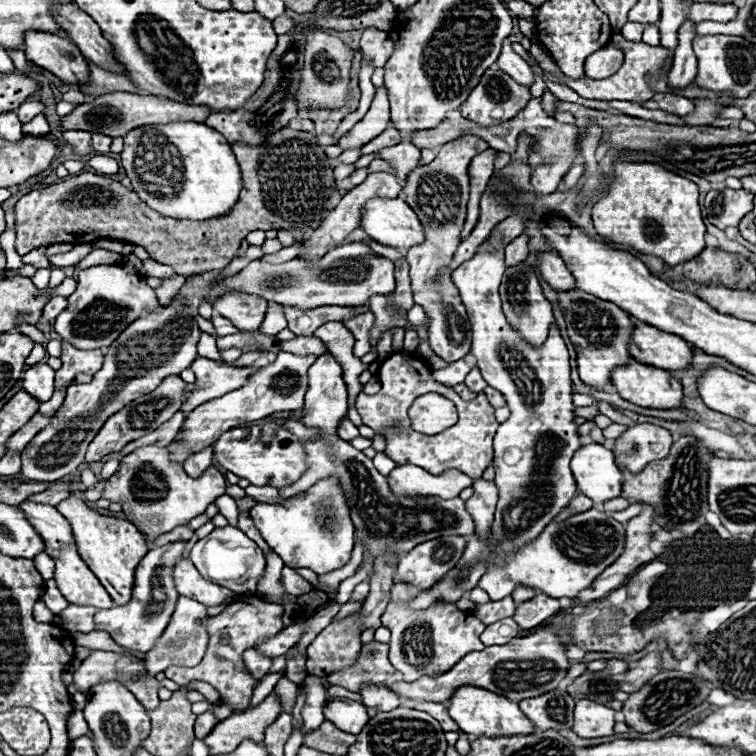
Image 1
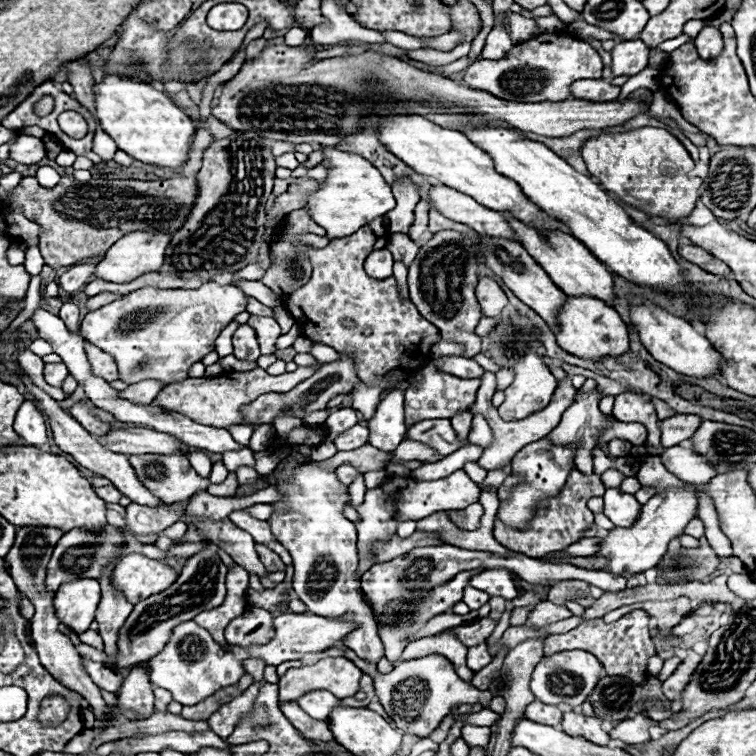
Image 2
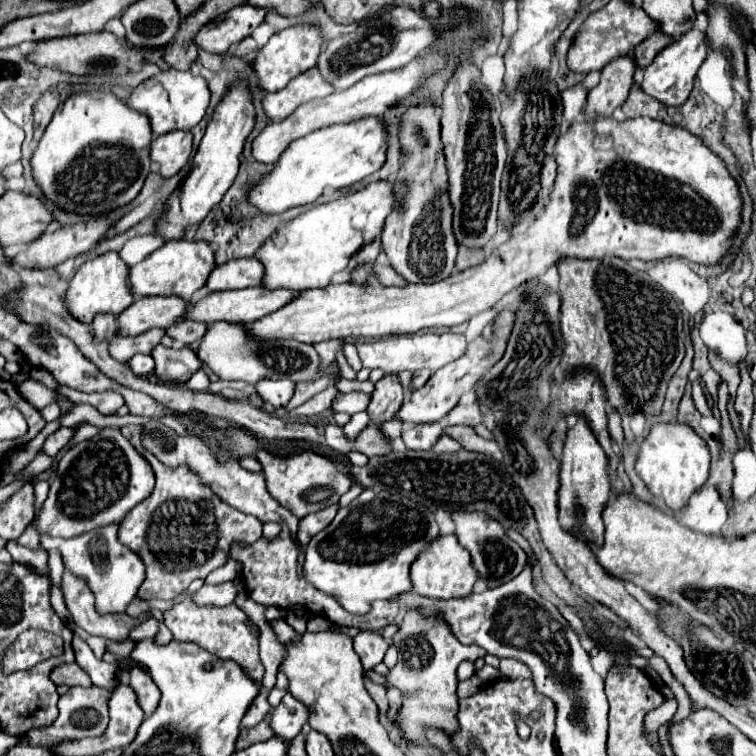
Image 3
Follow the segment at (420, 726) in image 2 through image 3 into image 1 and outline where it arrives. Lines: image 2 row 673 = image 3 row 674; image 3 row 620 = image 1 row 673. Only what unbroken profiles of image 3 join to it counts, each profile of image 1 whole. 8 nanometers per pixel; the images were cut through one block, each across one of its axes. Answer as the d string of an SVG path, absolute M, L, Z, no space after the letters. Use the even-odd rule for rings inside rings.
M394 584L390 594L390 604L382 614L382 624L390 628L390 662L404 674L406 682L414 682L422 676L438 676L454 668L468 652L482 650L480 634L486 628L472 612L462 612L456 604L432 606L430 610L408 610L406 602L424 590L414 590L406 584Z

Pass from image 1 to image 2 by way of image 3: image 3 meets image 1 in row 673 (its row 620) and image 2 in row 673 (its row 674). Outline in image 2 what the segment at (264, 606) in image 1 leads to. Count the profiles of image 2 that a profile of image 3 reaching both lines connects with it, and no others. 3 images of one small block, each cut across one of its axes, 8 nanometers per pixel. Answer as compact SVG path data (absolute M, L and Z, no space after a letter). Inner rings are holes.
M248 660L248 662L244 662L244 666L246 666L246 672L256 678L256 682L262 682L264 666L266 666L262 660Z

